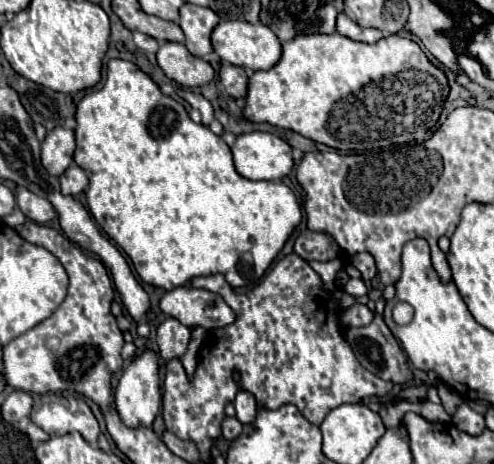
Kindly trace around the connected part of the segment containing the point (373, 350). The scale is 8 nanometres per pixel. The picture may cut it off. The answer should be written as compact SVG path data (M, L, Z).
M384 321L366 327L352 327L346 337L360 365L370 373L398 385L406 385L412 379L406 355Z

